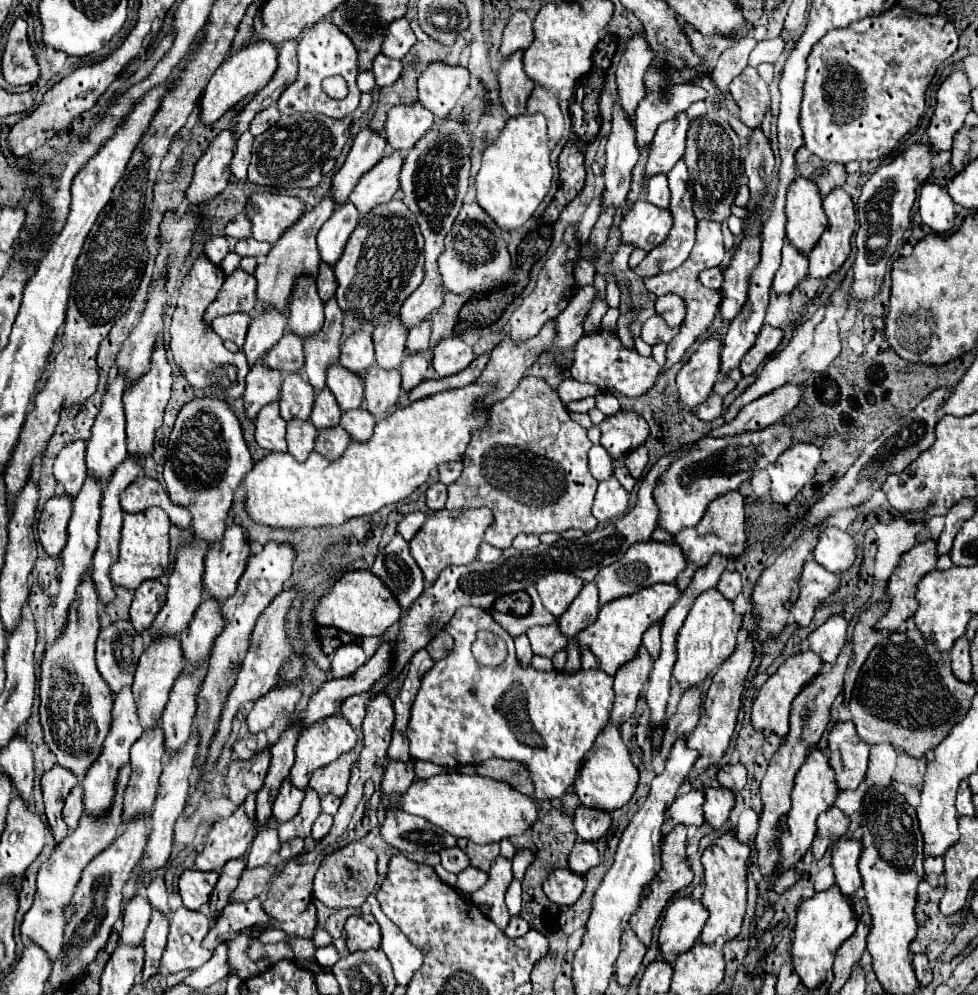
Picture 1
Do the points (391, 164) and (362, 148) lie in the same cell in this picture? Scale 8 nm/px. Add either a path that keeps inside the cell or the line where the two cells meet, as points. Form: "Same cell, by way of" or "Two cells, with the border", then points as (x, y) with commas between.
Two cells, with the border (348, 201), (351, 192), (357, 186), (357, 182), (386, 156), (386, 151), (389, 149)

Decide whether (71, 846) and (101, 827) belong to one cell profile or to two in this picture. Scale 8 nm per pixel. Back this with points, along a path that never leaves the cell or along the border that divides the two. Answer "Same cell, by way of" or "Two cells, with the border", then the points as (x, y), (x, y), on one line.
Same cell, by way of (86, 834)

